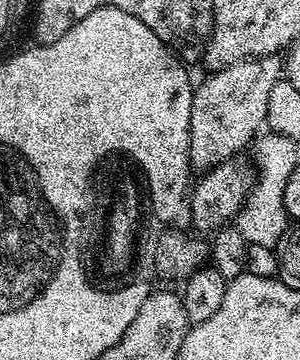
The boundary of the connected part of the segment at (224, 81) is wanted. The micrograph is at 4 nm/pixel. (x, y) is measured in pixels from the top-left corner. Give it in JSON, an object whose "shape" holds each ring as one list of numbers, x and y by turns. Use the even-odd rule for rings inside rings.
{"shape":[[257,59,242,60,227,68,217,69,193,93,190,105,190,163,195,169,209,170,216,164,223,164,234,158,234,155,255,139,254,131,263,127,266,119,268,90,272,90,280,68,274,62,259,62]]}

